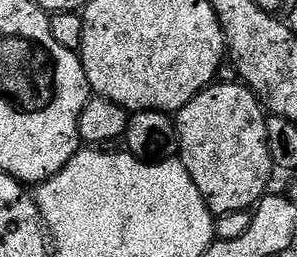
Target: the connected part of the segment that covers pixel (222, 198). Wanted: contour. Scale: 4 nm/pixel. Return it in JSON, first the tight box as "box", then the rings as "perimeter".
{"box":[174,82,273,217],"perimeter":[[[216,82],[204,92],[198,92],[174,117],[175,129],[179,131],[179,151],[183,165],[189,170],[189,178],[197,182],[201,198],[216,217],[234,212],[246,212],[268,195],[273,165],[267,145],[267,116],[264,105],[250,88],[242,83]]]}

